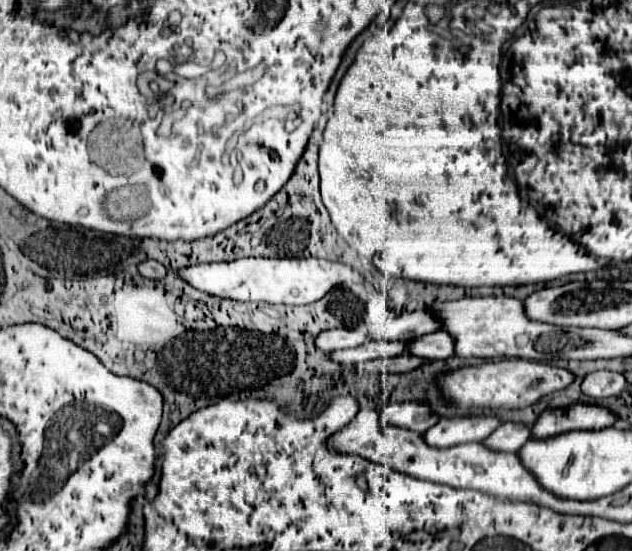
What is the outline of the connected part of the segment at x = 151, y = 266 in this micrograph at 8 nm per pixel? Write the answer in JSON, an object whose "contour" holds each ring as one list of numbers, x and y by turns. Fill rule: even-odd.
{"contour":[[143,261,139,265,139,273,143,277,147,277,147,279,165,279,167,269,161,263,157,263,157,261]]}

